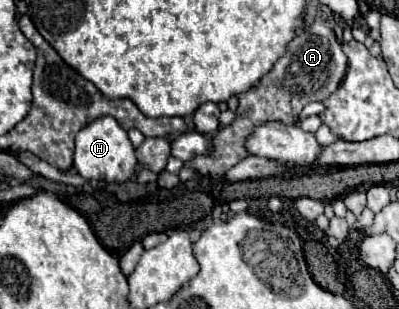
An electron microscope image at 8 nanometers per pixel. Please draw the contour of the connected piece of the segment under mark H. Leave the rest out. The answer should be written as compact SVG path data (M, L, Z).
M101 116L91 120L81 128L75 136L75 152L73 166L87 180L109 180L109 182L125 182L135 174L137 158L135 148L127 136L127 132L113 120L111 116Z

